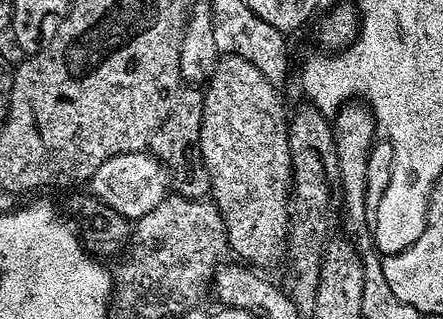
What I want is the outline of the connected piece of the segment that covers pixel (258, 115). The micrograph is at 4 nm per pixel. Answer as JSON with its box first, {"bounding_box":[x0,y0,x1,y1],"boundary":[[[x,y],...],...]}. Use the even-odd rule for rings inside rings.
{"bounding_box":[200,56,292,266],"boundary":[[[222,56],[219,59],[218,63],[215,66],[214,72],[211,74],[208,79],[208,83],[204,88],[204,95],[202,97],[202,125],[200,126],[200,150],[202,151],[202,157],[204,158],[204,166],[208,170],[208,174],[210,175],[210,196],[212,197],[212,203],[216,205],[216,207],[220,210],[220,214],[222,215],[222,221],[224,222],[224,226],[226,227],[226,243],[228,245],[229,251],[231,253],[234,252],[239,261],[249,262],[254,266],[262,266],[258,264],[274,264],[278,259],[283,259],[286,256],[286,246],[288,243],[288,209],[292,204],[292,177],[290,175],[290,130],[288,127],[288,112],[285,112],[282,109],[282,104],[278,101],[278,91],[279,89],[275,87],[275,85],[271,84],[268,78],[264,78],[264,74],[260,74],[260,70],[256,70],[256,66],[252,66],[252,62],[248,62],[244,58],[240,58],[239,56]]]}

